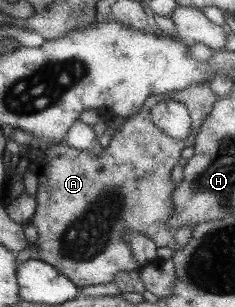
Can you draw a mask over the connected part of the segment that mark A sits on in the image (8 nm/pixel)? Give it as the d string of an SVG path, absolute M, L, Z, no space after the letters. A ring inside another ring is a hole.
M209 81L197 82L181 91L165 92L147 97L135 115L123 119L121 124L112 132L112 139L107 148L103 148L98 156L92 151L78 151L59 141L53 147L49 147L43 153L43 161L39 163L39 173L45 181L39 181L36 197L37 208L31 217L31 224L35 226L37 233L36 260L47 263L59 271L63 277L67 277L78 289L86 286L97 287L101 284L112 283L114 276L119 272L138 269L138 263L133 259L130 247L124 239L124 231L131 228L139 235L147 236L156 247L169 247L174 249L172 232L166 229L167 219L173 215L171 192L175 184L171 182L171 171L177 164L181 150L193 147L195 137L209 115L218 96L211 92ZM173 100L182 103L190 117L189 136L183 140L171 139L163 135L161 130L155 127L150 118L150 109L159 102Z

